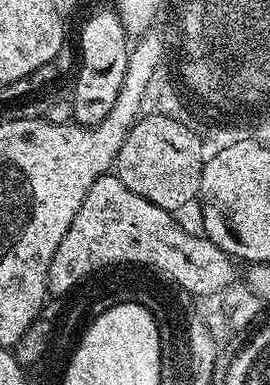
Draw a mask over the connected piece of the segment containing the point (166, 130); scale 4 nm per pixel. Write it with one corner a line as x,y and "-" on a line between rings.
143,115
134,121
124,138
124,146
120,146
116,174
120,182
132,190
132,194
140,194
140,198
160,206
166,212
177,213
177,207
183,201
196,195
199,183
198,141
189,134
174,134
172,116

